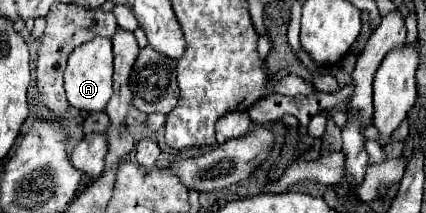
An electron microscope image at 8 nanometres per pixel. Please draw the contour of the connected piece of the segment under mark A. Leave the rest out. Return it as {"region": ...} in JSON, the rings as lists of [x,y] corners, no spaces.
{"region":[[[94,38],[80,44],[68,58],[64,72],[64,88],[70,106],[86,112],[102,112],[112,96],[112,42],[108,38]]]}

